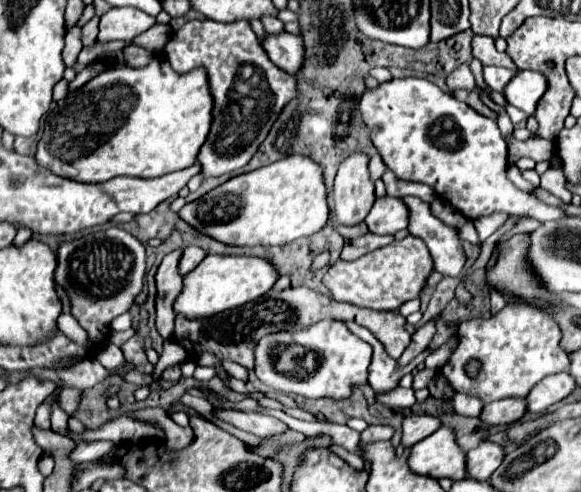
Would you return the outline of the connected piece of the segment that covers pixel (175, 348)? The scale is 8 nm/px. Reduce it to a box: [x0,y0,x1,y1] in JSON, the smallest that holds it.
[151,340,187,382]

